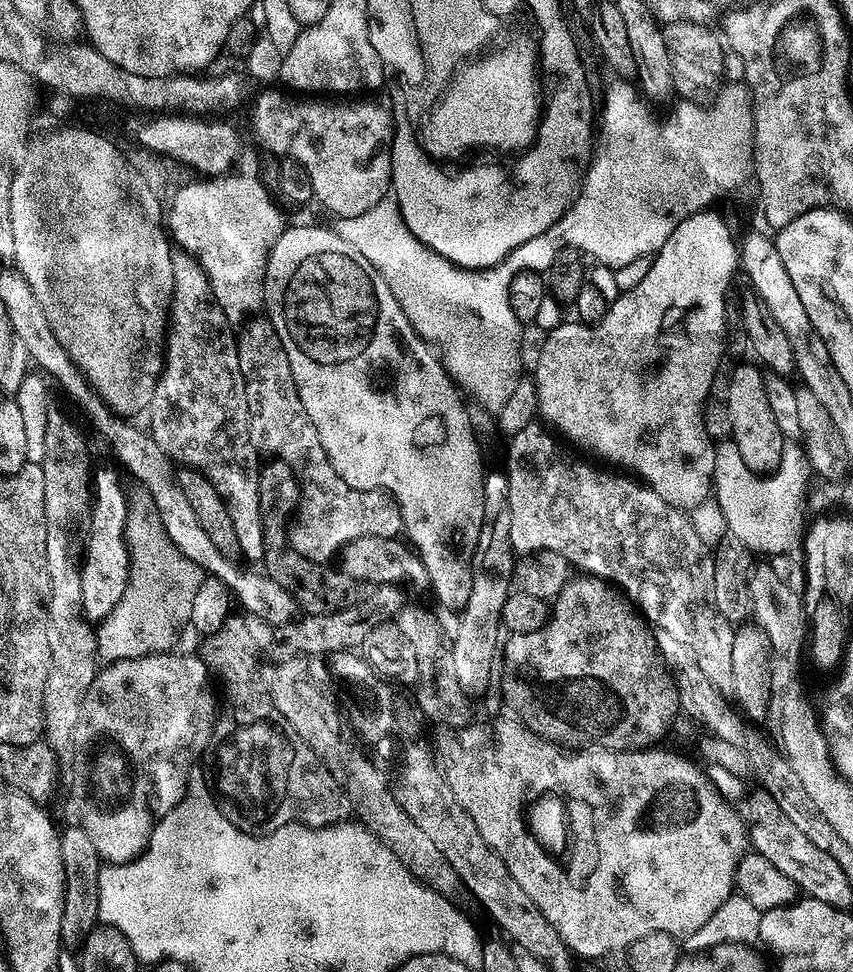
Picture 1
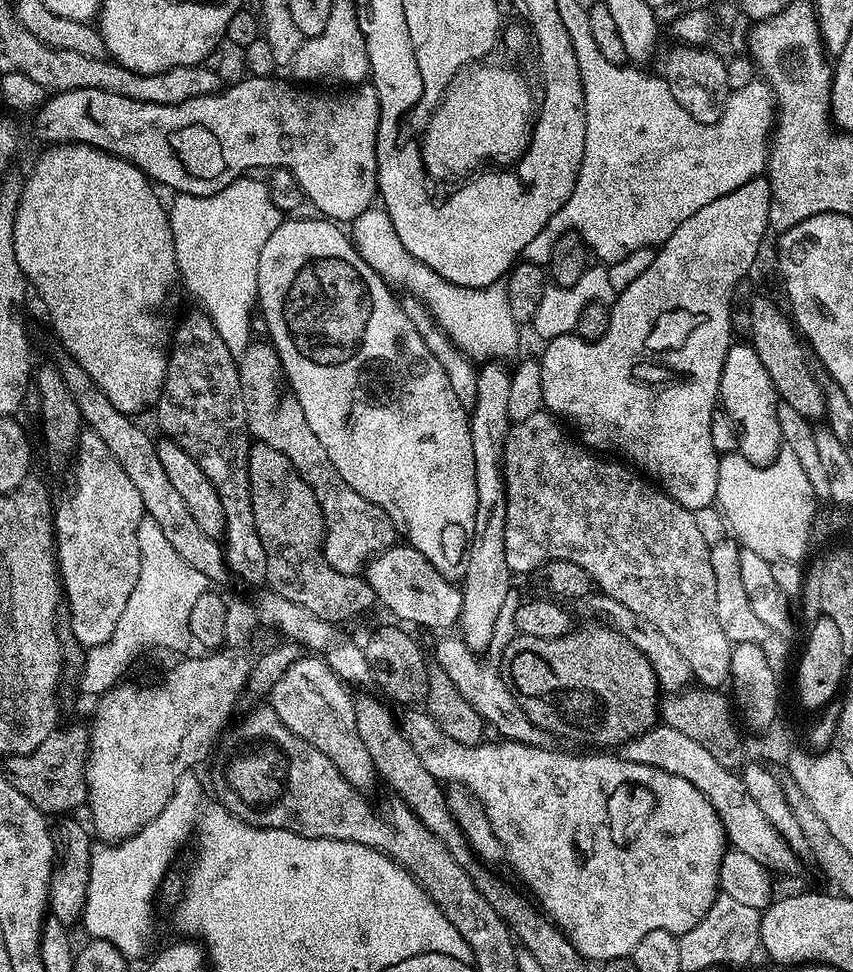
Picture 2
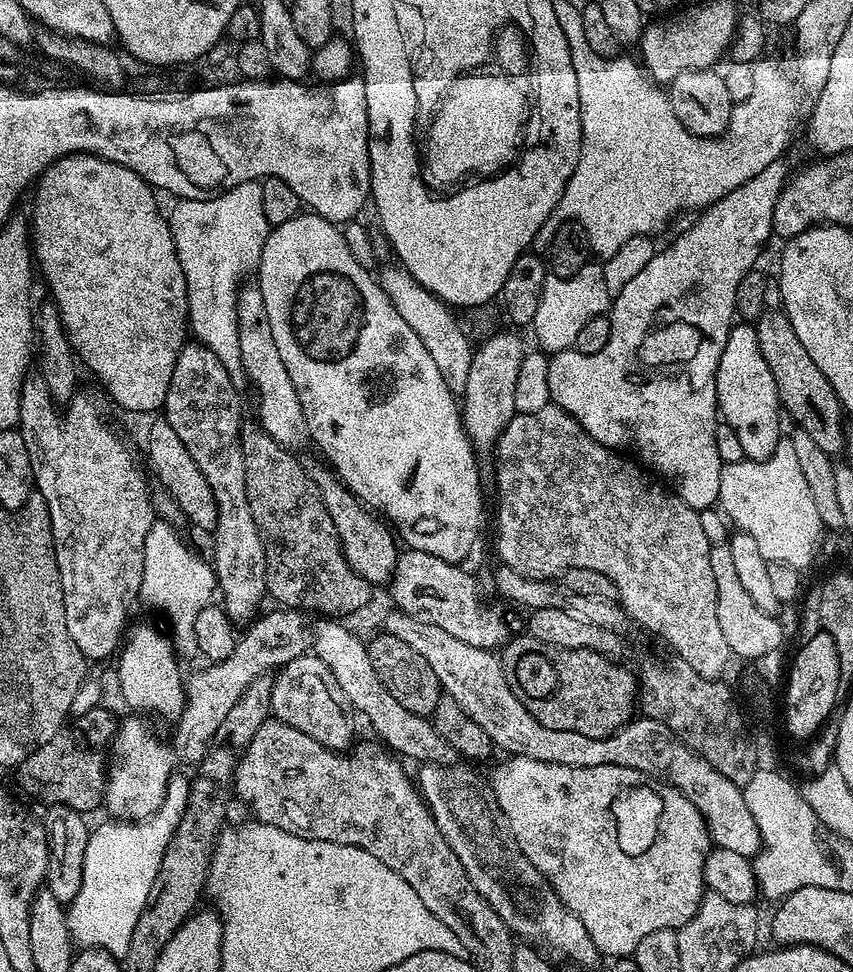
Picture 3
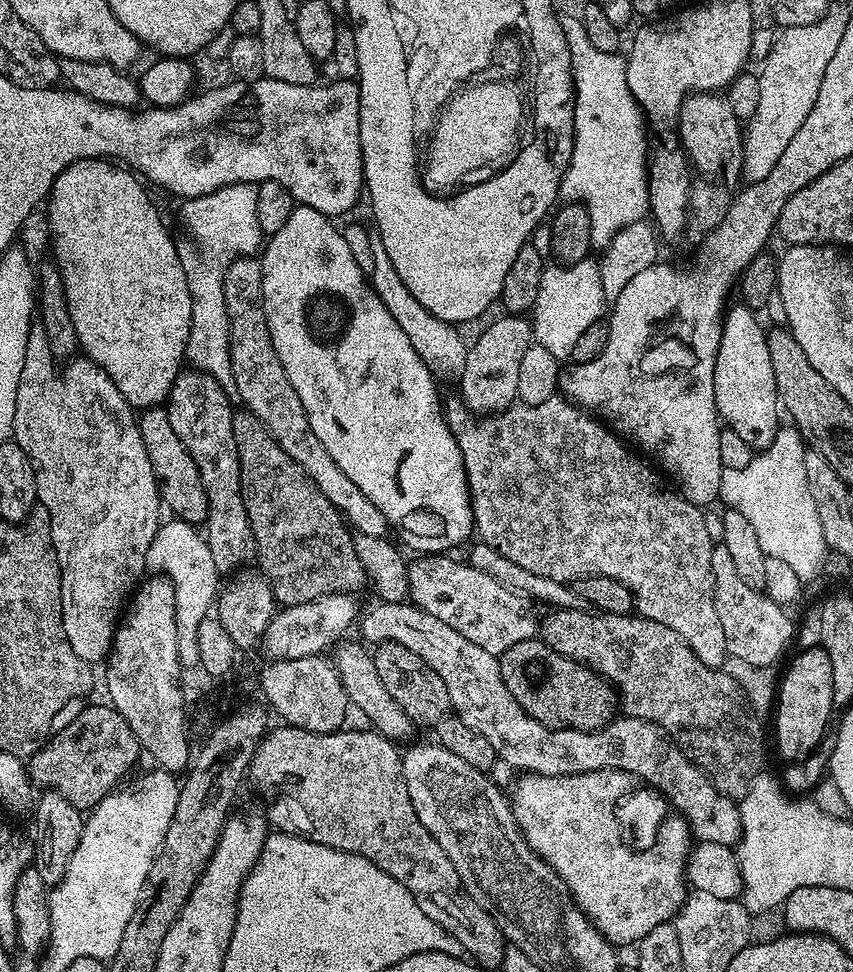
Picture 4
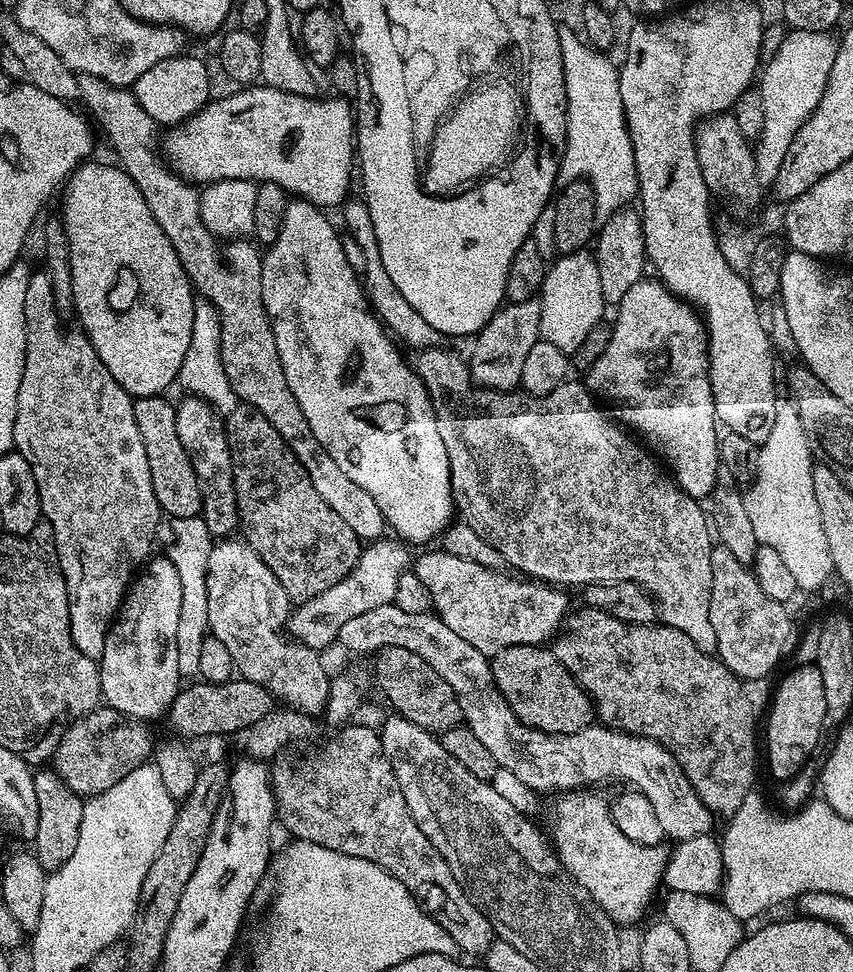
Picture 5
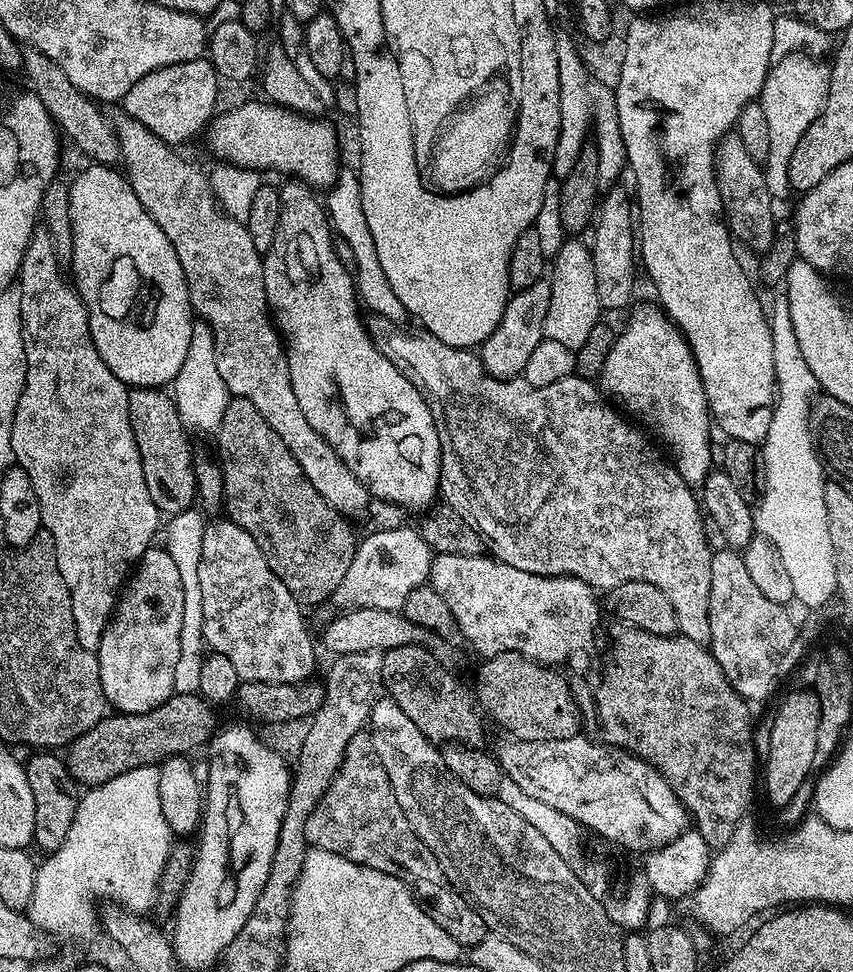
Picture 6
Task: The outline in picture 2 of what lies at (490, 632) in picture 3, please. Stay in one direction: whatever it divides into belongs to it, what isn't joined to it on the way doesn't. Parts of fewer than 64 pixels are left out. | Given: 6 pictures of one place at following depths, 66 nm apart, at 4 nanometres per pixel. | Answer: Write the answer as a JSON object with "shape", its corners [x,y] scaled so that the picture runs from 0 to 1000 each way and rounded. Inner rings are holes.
{"shape":[[[465,559],[436,573],[429,581],[429,598],[436,613],[444,620],[447,617],[465,634],[465,639],[479,638],[481,641],[494,642],[497,646],[525,646],[521,648],[530,648],[538,643],[543,608],[531,598],[524,597],[497,571],[477,559]]]}

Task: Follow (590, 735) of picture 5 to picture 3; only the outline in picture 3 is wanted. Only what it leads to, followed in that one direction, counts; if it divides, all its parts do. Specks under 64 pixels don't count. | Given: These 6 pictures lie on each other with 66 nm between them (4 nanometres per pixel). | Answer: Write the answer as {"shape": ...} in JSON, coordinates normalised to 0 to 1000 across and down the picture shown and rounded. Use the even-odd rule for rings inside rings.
{"shape":[[[460,628],[451,636],[449,649],[476,660],[476,665],[499,677],[517,709],[529,720],[537,722],[537,726],[542,726],[545,735],[556,739],[565,751],[570,751],[578,766],[585,773],[587,770],[591,776],[659,788],[728,786],[764,795],[781,805],[791,802],[792,808],[801,808],[802,814],[818,829],[838,871],[860,874],[860,879],[878,883],[885,882],[891,876],[891,855],[884,846],[884,837],[879,837],[879,829],[875,829],[869,808],[856,805],[856,800],[844,796],[828,780],[805,770],[776,743],[742,739],[710,759],[687,759],[687,755],[673,755],[673,751],[645,751],[645,747],[635,747],[635,743],[627,741],[617,726],[603,718],[603,710],[598,710],[593,702],[591,686],[580,670],[551,665],[551,660],[542,660],[542,656],[523,652],[518,644],[509,644],[495,634],[483,634],[479,630],[468,628]]]}

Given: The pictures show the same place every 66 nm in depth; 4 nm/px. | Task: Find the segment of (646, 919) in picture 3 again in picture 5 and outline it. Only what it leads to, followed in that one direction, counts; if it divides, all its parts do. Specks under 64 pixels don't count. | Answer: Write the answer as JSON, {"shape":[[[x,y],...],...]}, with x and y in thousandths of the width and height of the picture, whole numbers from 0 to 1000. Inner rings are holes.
{"shape":[[[676,813],[674,815],[664,815],[651,820],[652,828],[647,831],[647,860],[645,856],[645,867],[653,881],[661,888],[661,893],[667,899],[675,904],[676,909],[681,909],[685,915],[692,920],[692,924],[696,924],[696,928],[701,933],[709,938],[714,944],[717,945],[725,953],[732,951],[741,951],[744,947],[750,947],[755,942],[755,937],[764,930],[764,925],[769,922],[769,917],[776,914],[776,906],[778,903],[778,893],[783,889],[783,882],[785,877],[769,877],[769,872],[746,872],[746,868],[736,868],[736,864],[732,864],[732,859],[720,850],[716,845],[716,833],[714,831],[714,824],[707,823],[702,819],[702,814],[699,813]]]}

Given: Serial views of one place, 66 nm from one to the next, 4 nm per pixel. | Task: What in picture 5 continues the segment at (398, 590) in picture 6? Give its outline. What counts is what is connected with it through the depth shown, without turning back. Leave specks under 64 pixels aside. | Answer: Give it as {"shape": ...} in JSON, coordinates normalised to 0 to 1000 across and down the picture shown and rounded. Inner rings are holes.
{"shape":[[[455,555],[435,557],[423,567],[421,578],[406,595],[401,595],[401,599],[392,599],[387,607],[377,607],[377,611],[348,620],[341,627],[335,643],[338,653],[360,667],[381,669],[397,659],[401,643],[410,640],[410,636],[429,632],[429,628],[438,628],[442,623],[461,620],[468,607],[468,597],[479,587],[481,572],[478,576],[479,565],[468,555]]]}

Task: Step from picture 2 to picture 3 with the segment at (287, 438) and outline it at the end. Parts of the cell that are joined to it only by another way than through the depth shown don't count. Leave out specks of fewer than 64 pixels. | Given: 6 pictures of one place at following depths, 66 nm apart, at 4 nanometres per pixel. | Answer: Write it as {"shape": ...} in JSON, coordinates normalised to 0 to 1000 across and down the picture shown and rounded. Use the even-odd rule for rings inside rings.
{"shape":[[[388,480],[366,481],[363,489],[370,503],[375,505],[375,514],[389,534],[392,545],[399,555],[399,566],[403,569],[406,578],[423,592],[435,603],[454,602],[460,596],[460,587],[464,584],[467,571],[465,552],[461,544],[444,530],[437,529],[423,519],[392,489]]]}

